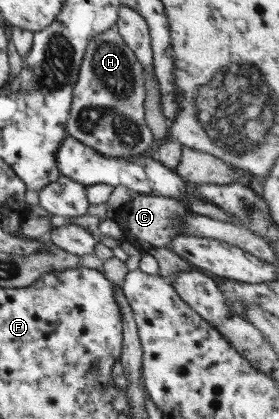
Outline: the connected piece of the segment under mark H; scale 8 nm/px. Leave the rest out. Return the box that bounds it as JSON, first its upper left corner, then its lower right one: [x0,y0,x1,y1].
[66,25,153,158]

